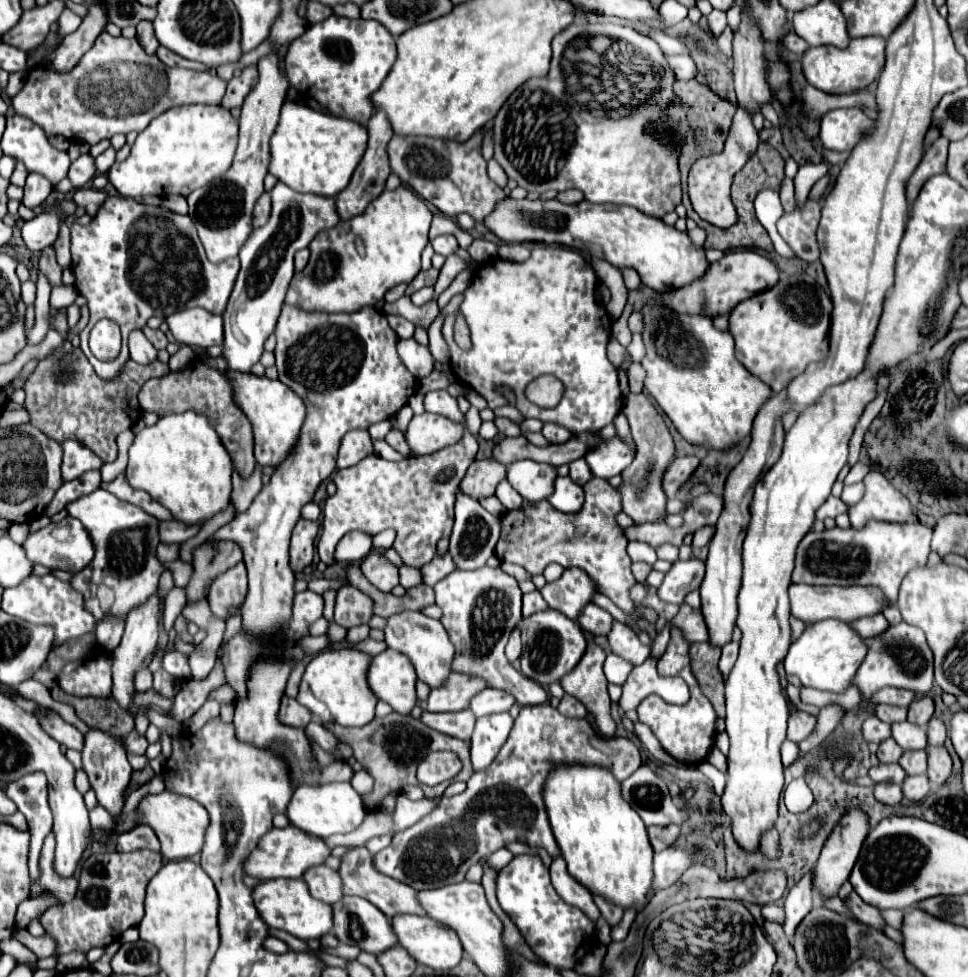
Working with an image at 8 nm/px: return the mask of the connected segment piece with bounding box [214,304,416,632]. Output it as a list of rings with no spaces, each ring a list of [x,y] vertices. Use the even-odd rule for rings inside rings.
[[[282,306],[282,314],[278,318],[276,330],[276,368],[280,374],[280,382],[290,386],[308,406],[306,424],[302,430],[302,440],[298,452],[286,460],[286,464],[278,466],[270,482],[260,490],[254,498],[252,506],[238,514],[232,522],[222,526],[214,538],[216,540],[232,540],[244,552],[244,564],[248,568],[248,596],[242,604],[242,626],[252,632],[276,632],[282,624],[286,624],[286,616],[290,616],[290,600],[294,596],[294,572],[290,568],[290,536],[300,520],[300,510],[308,504],[320,486],[322,480],[330,478],[336,470],[336,454],[342,436],[354,428],[368,428],[374,422],[392,418],[416,392],[416,378],[402,366],[396,354],[396,332],[388,326],[388,320],[382,312],[376,312],[372,306],[364,306],[356,312],[314,312],[302,310],[300,306]]]

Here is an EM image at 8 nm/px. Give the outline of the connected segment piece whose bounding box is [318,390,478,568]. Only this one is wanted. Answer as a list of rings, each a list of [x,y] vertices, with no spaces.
[[[446,390],[428,392],[424,398],[426,412],[450,418],[464,426],[464,436],[456,444],[442,448],[422,460],[388,462],[376,454],[368,454],[356,466],[336,470],[332,476],[336,484],[336,494],[324,504],[324,526],[318,540],[320,560],[326,564],[334,562],[336,546],[348,532],[364,532],[376,536],[382,530],[394,530],[394,550],[400,554],[406,566],[420,568],[430,562],[436,552],[436,542],[442,536],[450,536],[454,524],[454,498],[456,490],[466,476],[468,466],[474,462],[478,452],[478,440],[470,434],[466,426],[466,416],[458,410],[456,398]]]

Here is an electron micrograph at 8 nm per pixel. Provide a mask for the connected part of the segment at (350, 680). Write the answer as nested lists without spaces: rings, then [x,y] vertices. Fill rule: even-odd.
[[[328,648],[318,652],[308,664],[296,700],[306,706],[322,724],[338,722],[344,728],[362,728],[374,718],[376,698],[366,684],[370,656],[354,648]]]

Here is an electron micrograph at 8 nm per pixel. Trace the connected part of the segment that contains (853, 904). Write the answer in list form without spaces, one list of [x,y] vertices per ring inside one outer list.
[[[852,892],[852,894],[848,896],[846,904],[848,904],[850,912],[852,912],[852,914],[854,914],[854,916],[856,916],[860,922],[864,922],[866,926],[872,926],[872,928],[884,930],[886,920],[882,918],[880,910],[876,910],[876,908],[872,908],[872,906],[864,904],[864,902],[862,902],[862,898],[860,898],[856,892]]]

